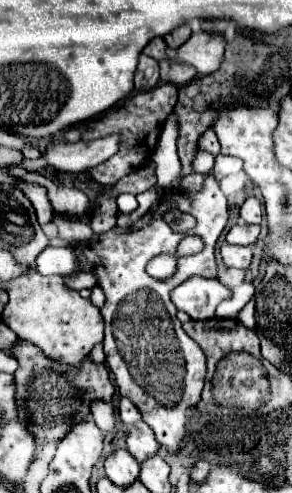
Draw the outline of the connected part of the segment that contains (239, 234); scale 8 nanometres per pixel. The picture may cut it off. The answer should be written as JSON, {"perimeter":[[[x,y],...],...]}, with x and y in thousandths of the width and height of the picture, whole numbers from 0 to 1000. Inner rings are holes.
{"perimeter":[[[815,452],[801,460],[788,460],[774,489],[795,497],[870,497],[877,485],[890,477],[890,456],[849,456],[849,452]]]}

